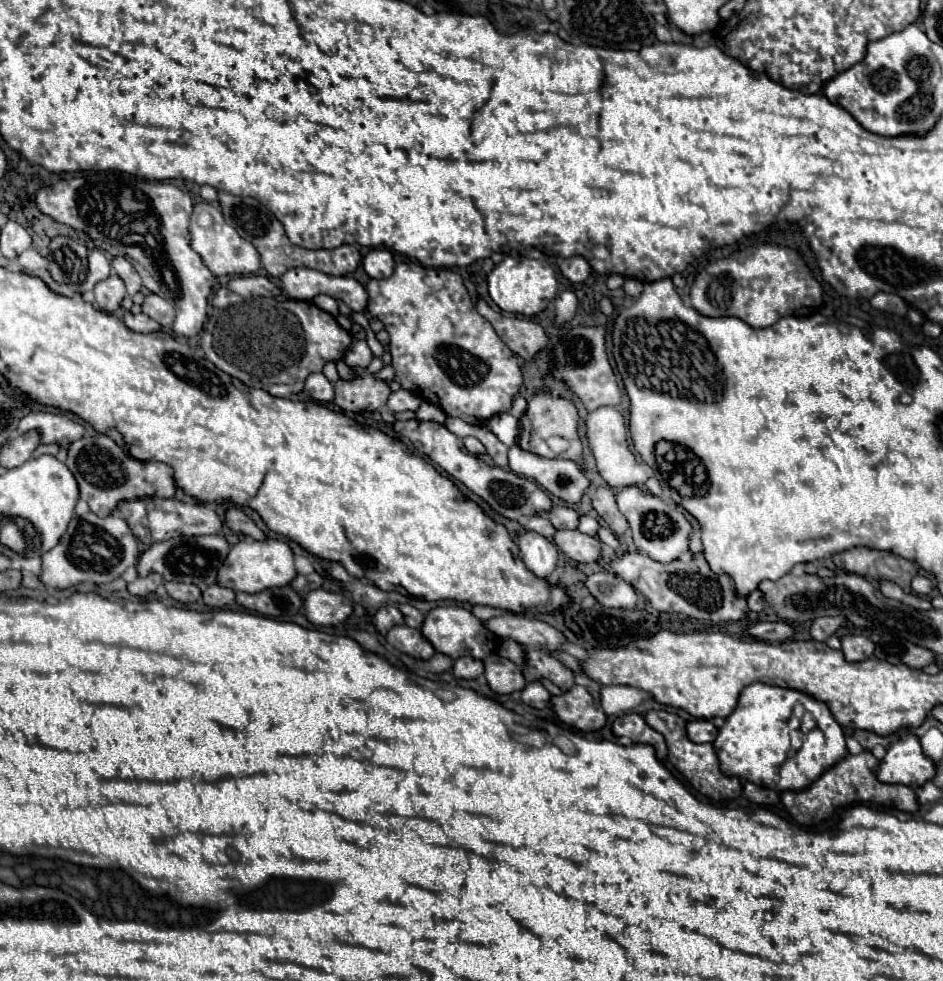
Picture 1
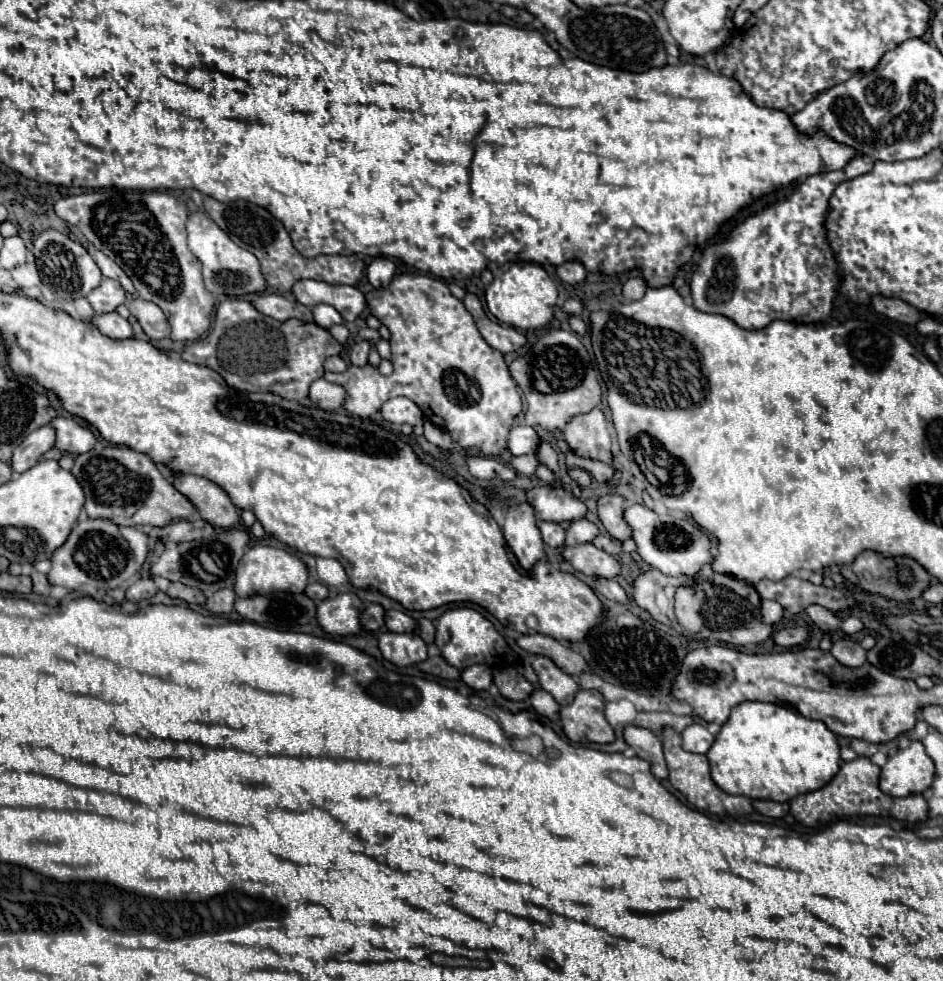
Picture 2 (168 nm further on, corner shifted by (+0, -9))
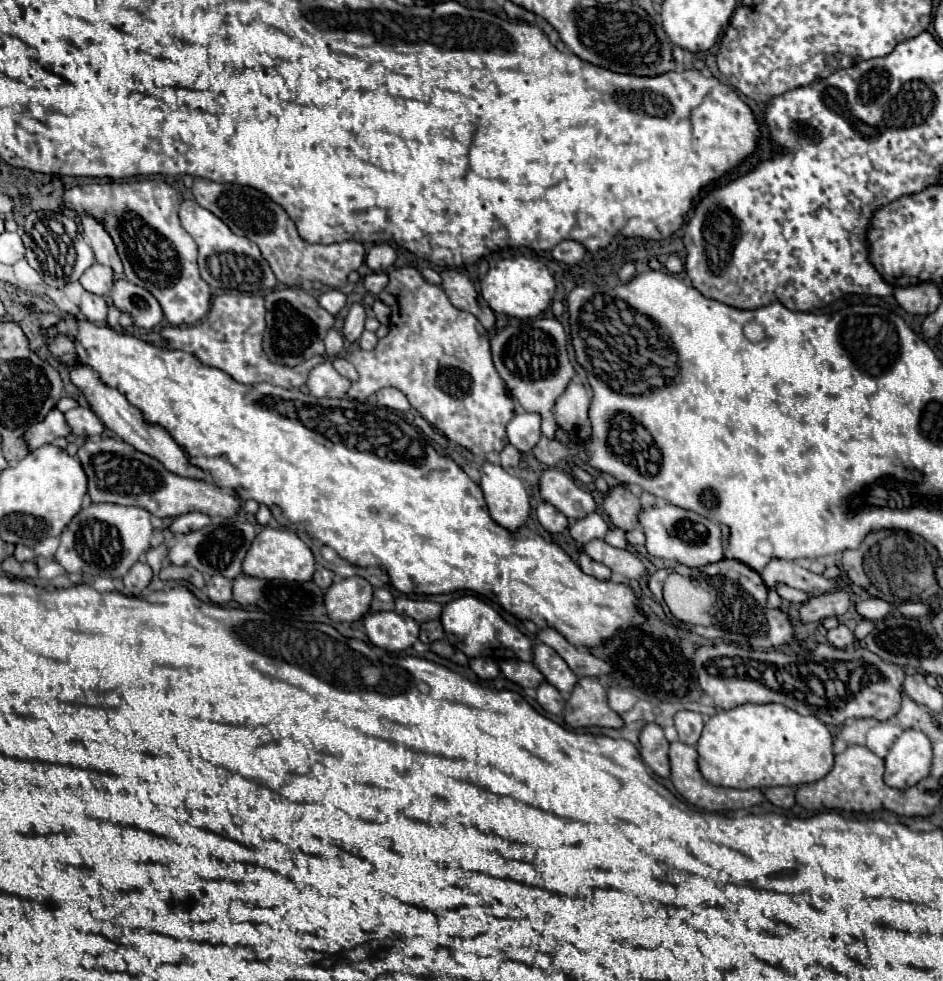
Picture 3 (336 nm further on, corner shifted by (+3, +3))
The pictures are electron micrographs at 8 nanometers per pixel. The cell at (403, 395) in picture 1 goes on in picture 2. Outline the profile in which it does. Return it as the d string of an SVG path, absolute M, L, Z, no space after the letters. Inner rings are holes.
M391 398L391 400L387 400L381 408L381 414L391 424L417 426L417 424L425 422L421 408L417 408L417 404L413 404L409 398Z

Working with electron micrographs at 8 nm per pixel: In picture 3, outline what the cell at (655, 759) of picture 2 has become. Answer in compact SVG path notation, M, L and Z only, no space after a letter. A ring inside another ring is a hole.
M646 724L642 734L640 734L640 754L644 762L652 768L652 772L660 778L670 776L670 762L668 762L668 746L670 742L666 740L664 732L656 724Z

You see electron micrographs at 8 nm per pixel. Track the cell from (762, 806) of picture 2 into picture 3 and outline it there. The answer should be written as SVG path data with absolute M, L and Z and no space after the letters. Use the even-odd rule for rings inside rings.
M778 786L778 788L768 788L764 790L764 796L774 804L774 806L780 806L780 808L792 808L794 806L794 792L796 788L794 786Z

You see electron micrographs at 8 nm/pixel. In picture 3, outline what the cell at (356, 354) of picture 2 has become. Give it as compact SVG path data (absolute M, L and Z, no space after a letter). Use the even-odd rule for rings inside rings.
M360 302L352 304L346 318L344 318L344 328L342 328L342 336L350 342L356 342L360 338L360 334L364 332L364 320L366 320L366 310Z

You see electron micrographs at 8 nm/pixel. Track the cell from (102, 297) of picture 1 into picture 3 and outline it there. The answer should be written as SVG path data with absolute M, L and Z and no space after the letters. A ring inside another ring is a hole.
M96 262L80 276L80 284L84 286L84 290L92 294L98 294L98 296L108 294L114 286L114 272L112 268L106 268Z

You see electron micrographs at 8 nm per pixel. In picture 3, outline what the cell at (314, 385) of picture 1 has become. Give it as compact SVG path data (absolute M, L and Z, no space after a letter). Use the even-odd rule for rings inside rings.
M324 360L310 372L308 388L316 398L344 398L350 388L350 380L338 374L330 360Z

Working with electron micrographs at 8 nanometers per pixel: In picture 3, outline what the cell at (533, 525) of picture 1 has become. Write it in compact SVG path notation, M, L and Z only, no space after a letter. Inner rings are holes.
M542 502L538 508L536 508L536 516L538 516L538 522L548 530L548 532L554 532L554 534L560 534L562 530L568 528L568 518L558 512L552 504L548 502Z

